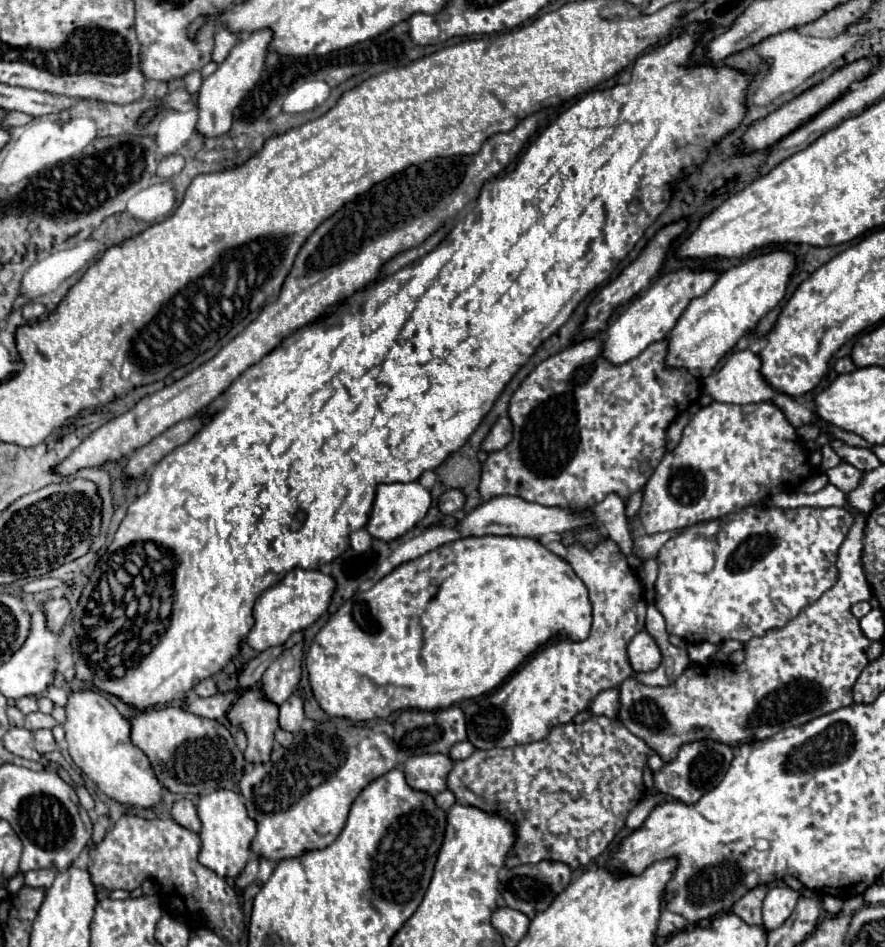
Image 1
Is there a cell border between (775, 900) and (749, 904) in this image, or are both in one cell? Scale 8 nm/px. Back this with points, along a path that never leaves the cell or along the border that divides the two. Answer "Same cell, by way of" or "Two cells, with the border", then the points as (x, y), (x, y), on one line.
Two cells, with the border (763, 925), (762, 907), (767, 893), (766, 887)

